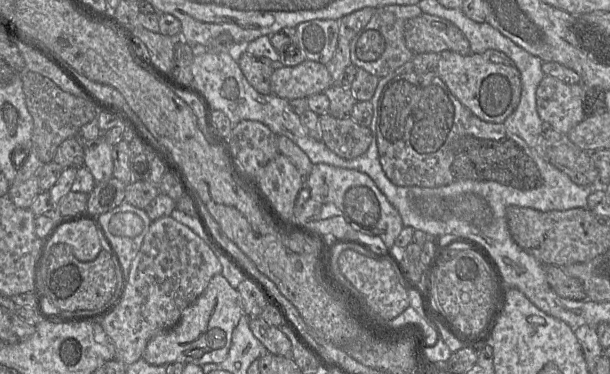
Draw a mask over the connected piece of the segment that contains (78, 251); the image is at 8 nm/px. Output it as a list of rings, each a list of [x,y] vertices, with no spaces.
[[[89,220],[62,225],[46,246],[64,243],[71,248],[74,257],[81,262],[94,260],[102,250],[98,231]]]

